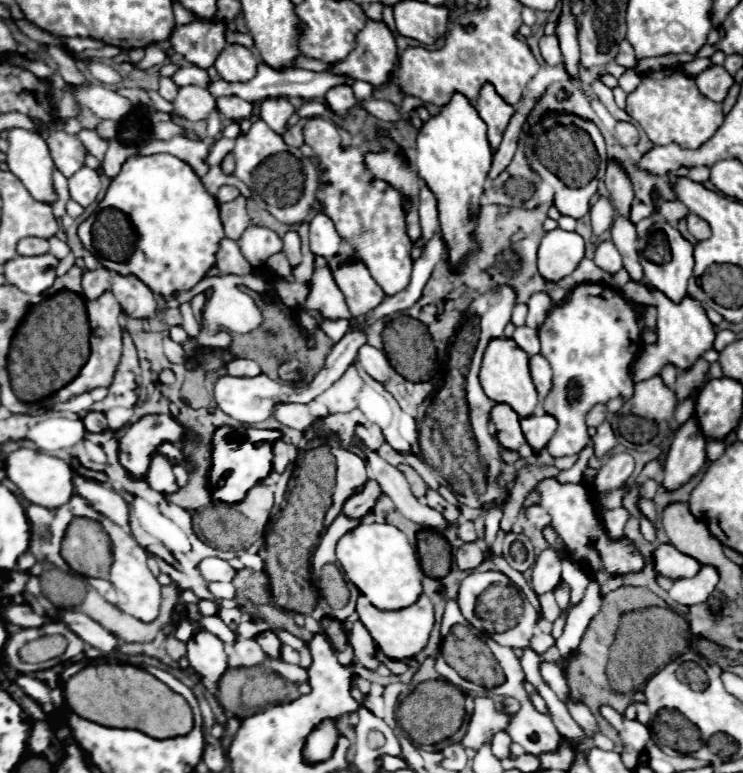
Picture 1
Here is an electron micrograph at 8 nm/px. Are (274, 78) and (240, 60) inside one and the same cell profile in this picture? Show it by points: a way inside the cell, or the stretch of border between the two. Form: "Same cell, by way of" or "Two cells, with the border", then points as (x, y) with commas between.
Two cells, with the border (221, 78), (224, 79), (224, 81), (231, 82), (250, 81), (252, 77), (256, 76), (257, 66), (259, 65), (260, 61)

